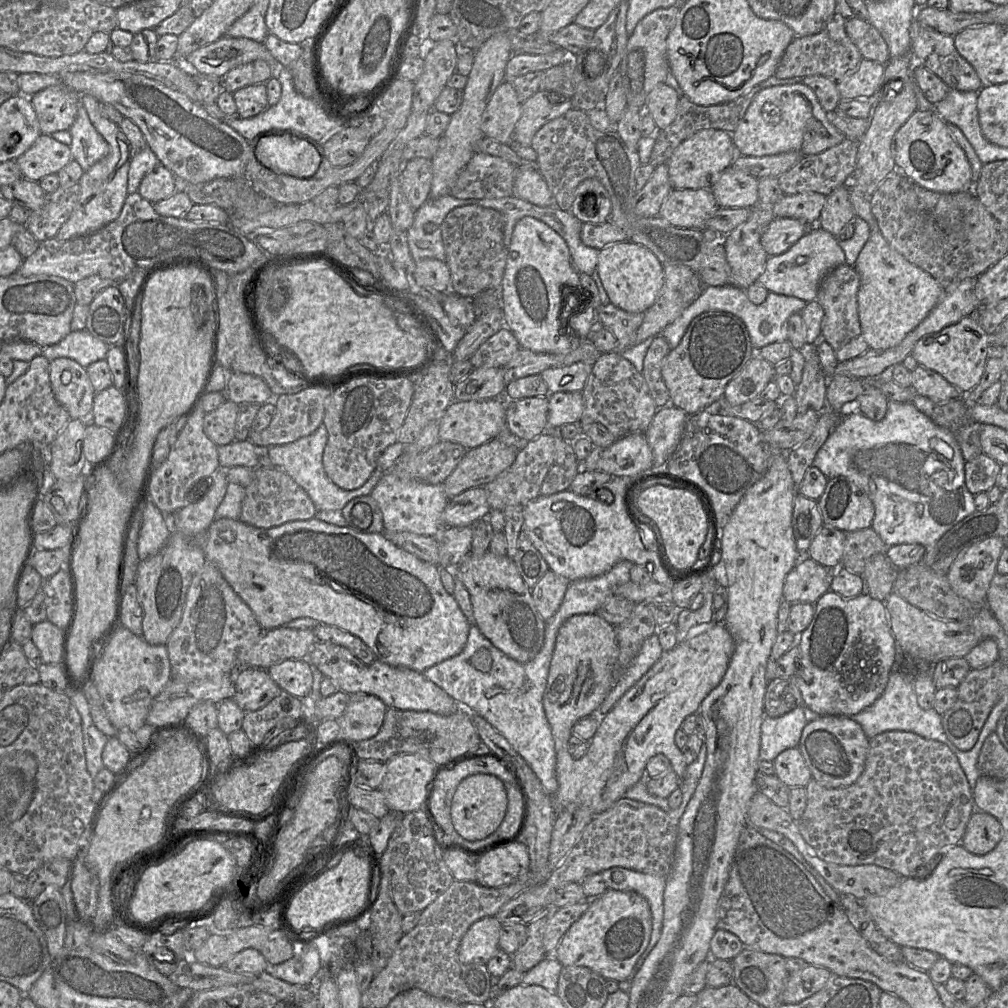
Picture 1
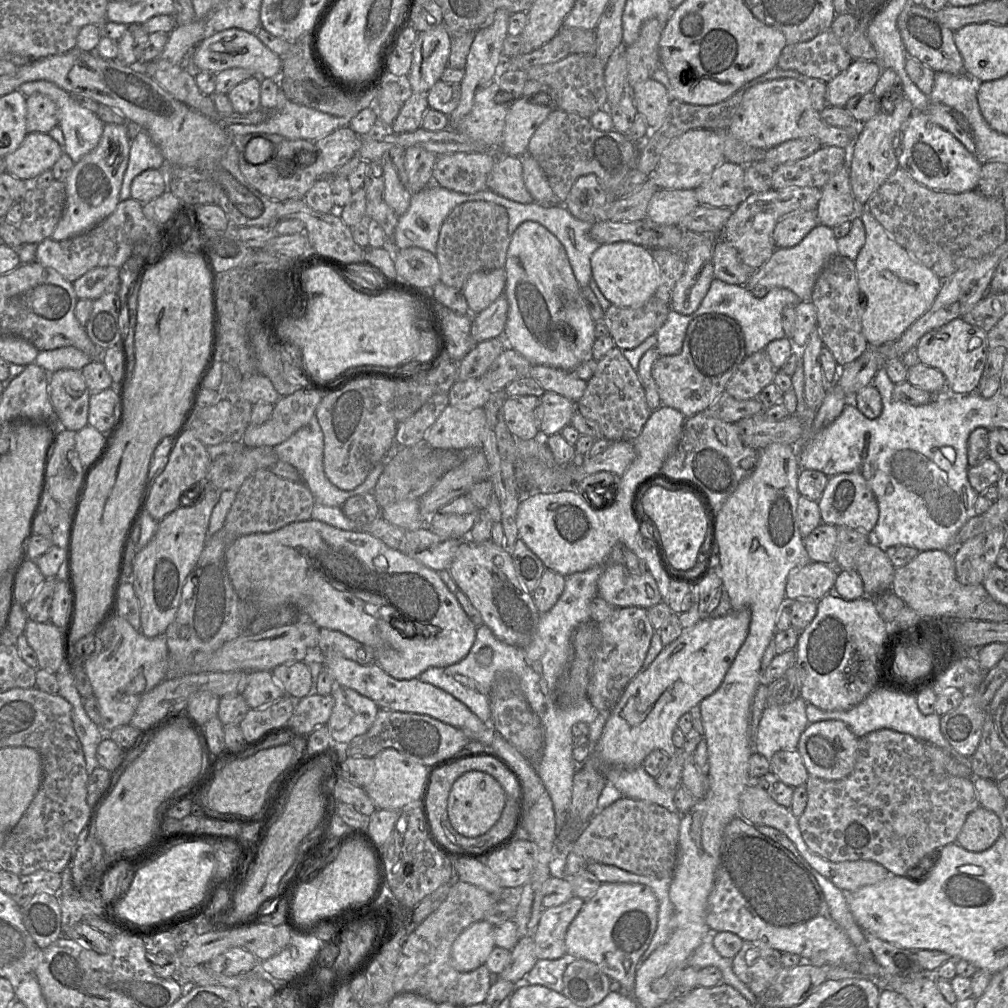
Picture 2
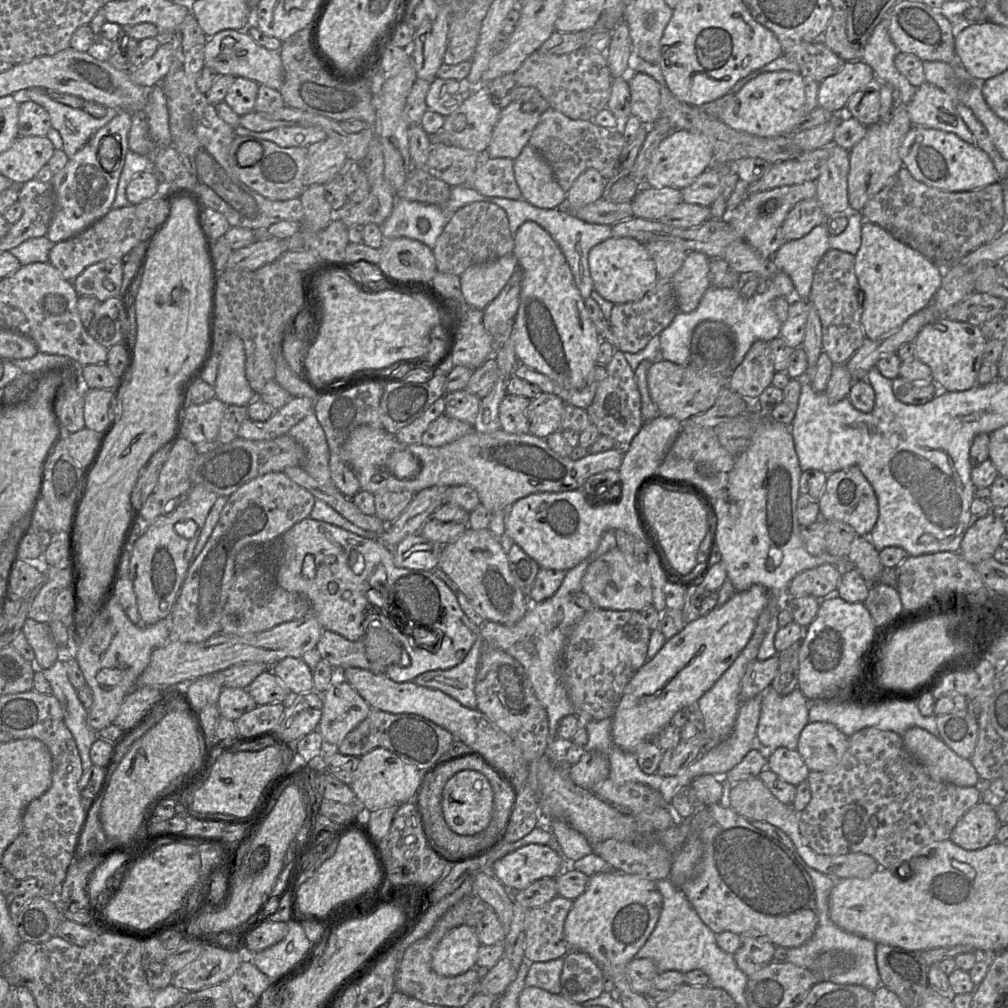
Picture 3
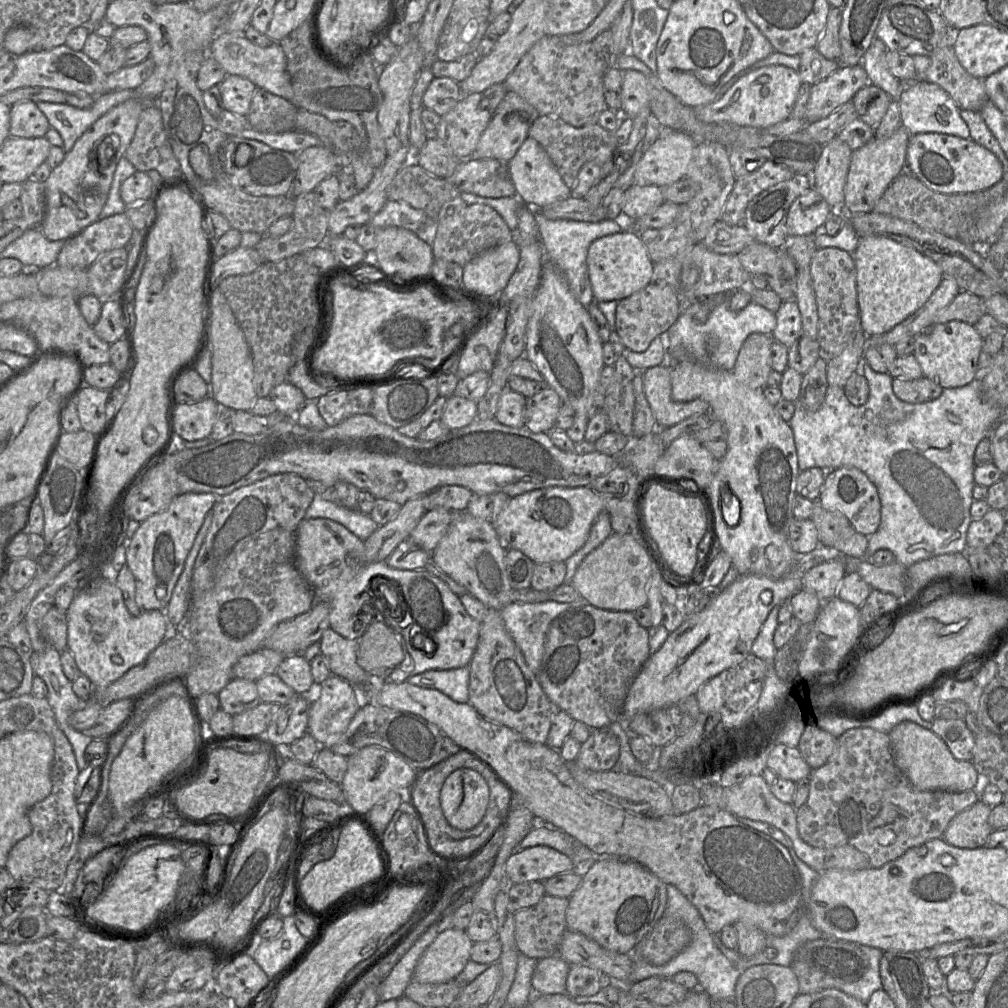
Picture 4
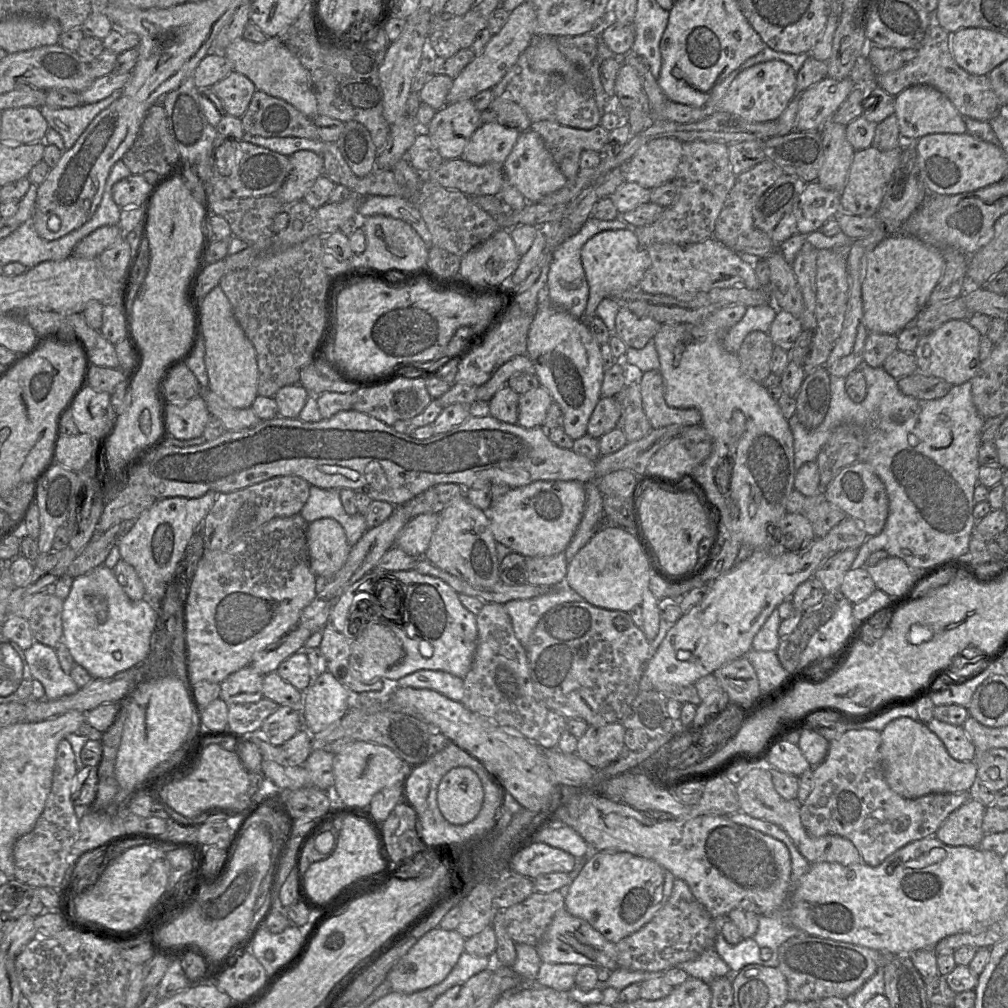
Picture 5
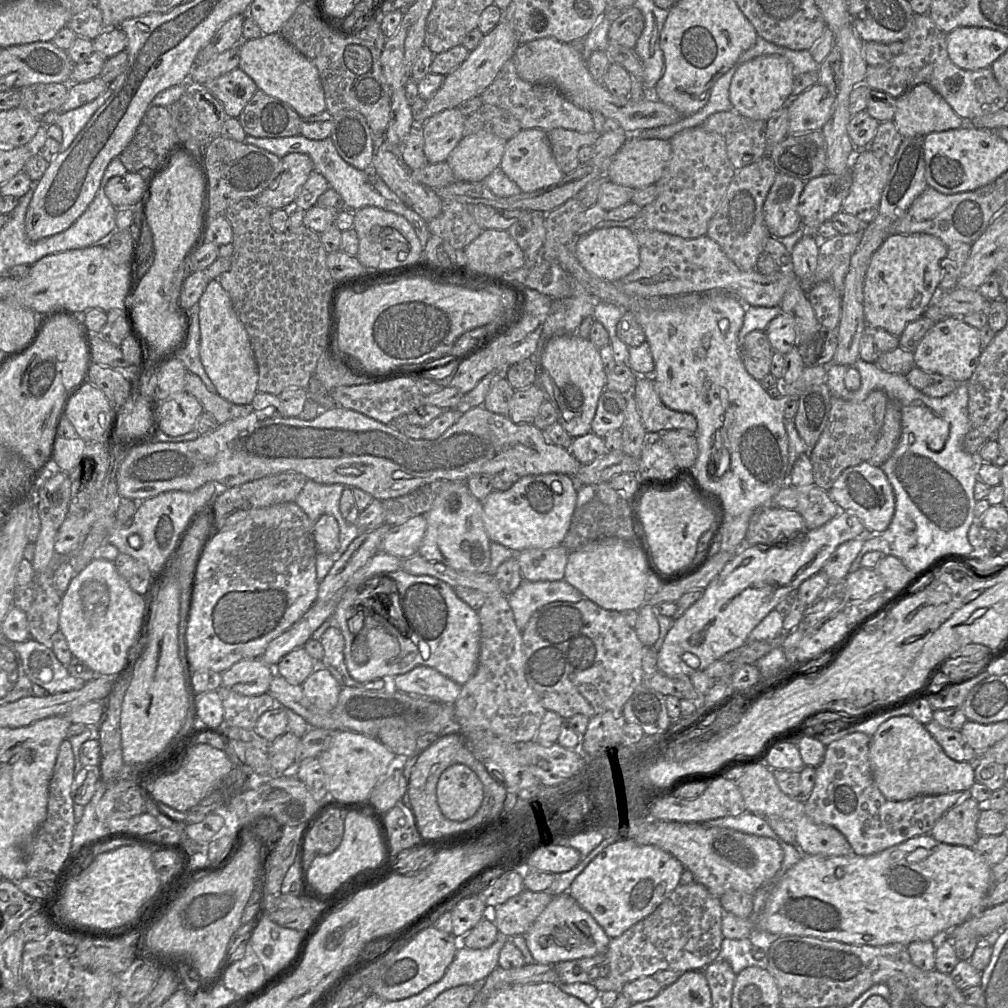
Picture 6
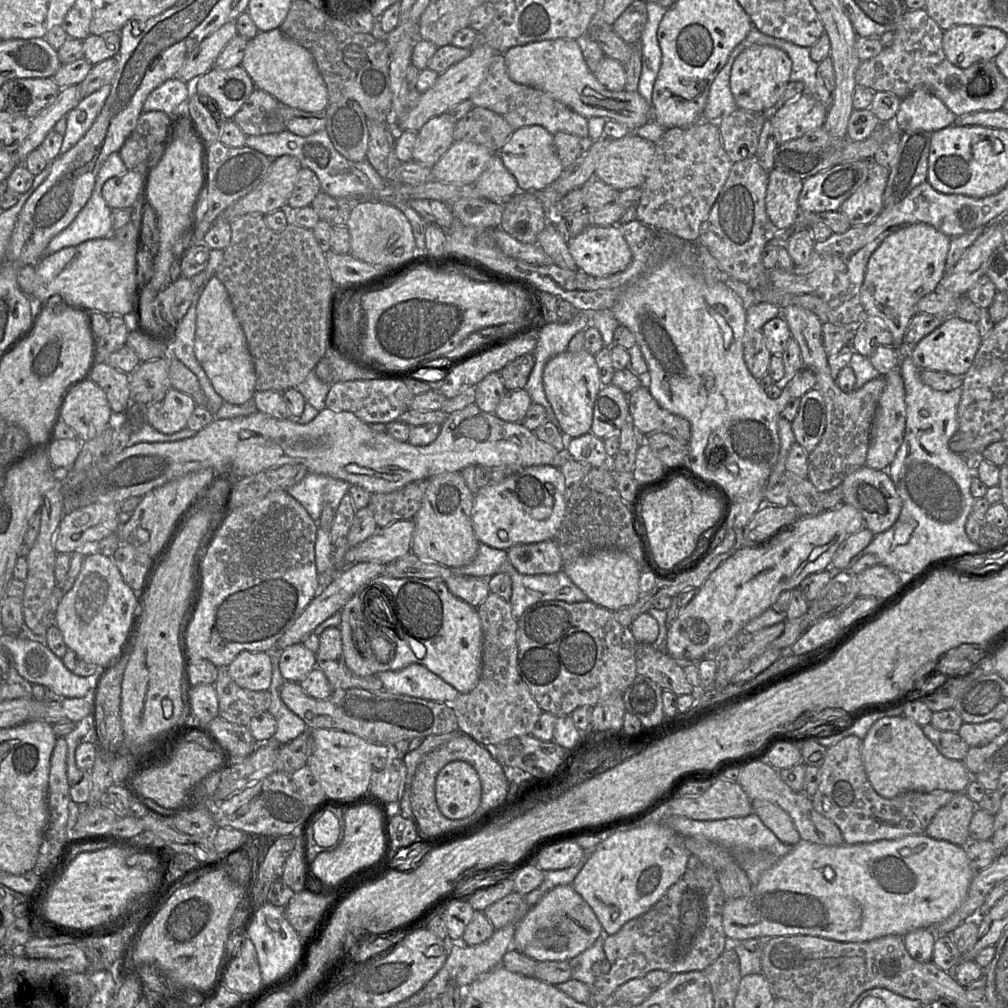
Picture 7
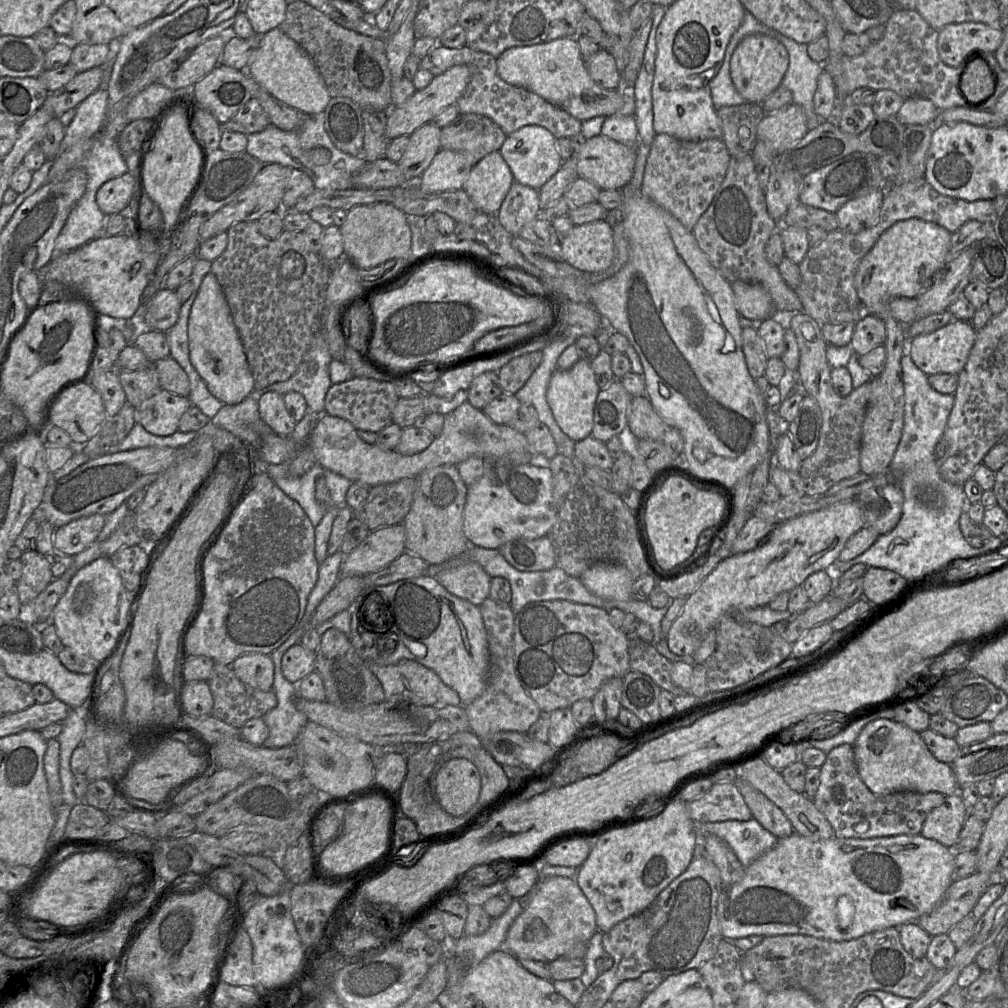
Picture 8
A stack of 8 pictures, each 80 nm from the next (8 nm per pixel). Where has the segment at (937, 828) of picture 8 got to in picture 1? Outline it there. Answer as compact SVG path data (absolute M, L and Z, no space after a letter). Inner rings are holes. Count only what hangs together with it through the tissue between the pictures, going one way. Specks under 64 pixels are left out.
M975 810L959 845L974 855L982 856L991 852L1001 841L1002 836L1002 826L995 817Z

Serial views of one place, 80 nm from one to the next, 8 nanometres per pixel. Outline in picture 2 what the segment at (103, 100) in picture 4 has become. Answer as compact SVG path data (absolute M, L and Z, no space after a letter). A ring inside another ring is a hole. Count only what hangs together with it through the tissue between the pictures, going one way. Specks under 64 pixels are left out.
M46 80L24 83L18 90L26 98L34 94L42 94L56 103L58 108L58 126L61 128L65 139L64 153L70 156L74 164L98 145L105 123L95 113L80 106L70 93Z

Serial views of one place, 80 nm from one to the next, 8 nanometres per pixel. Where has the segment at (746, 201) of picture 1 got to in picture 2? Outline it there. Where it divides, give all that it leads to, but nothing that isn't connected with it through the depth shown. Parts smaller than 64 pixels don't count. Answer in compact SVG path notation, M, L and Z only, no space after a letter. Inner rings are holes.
M723 161L695 189L700 205L733 209L749 193L744 181L744 166Z

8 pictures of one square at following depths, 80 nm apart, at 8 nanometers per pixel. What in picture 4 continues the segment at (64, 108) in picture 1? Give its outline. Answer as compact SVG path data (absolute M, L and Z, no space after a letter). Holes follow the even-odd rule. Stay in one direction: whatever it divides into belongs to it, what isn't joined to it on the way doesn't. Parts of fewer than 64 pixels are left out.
M20 101L10 108L10 137L40 138L45 137L50 129L47 117L36 103Z

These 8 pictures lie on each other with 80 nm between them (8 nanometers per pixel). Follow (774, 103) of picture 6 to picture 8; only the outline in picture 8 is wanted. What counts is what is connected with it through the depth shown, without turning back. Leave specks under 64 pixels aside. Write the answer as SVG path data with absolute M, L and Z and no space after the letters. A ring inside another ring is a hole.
M753 34L743 38L735 48L730 59L730 75L738 93L747 101L745 103L761 104L782 82L789 65L789 55L778 40L762 35Z

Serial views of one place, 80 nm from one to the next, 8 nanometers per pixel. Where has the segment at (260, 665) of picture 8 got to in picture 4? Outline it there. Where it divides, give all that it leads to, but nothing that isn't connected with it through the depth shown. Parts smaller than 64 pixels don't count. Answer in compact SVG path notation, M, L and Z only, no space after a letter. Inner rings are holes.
M233 678L218 694L220 709L231 716L253 709L262 703L256 682Z

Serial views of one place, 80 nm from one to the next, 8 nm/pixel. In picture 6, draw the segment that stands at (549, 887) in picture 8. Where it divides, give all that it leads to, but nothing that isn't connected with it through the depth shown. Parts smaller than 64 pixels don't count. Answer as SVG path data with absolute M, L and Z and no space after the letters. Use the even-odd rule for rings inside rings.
M568 892L554 896L523 936L535 963L542 965L605 955L610 943L610 938L593 916Z

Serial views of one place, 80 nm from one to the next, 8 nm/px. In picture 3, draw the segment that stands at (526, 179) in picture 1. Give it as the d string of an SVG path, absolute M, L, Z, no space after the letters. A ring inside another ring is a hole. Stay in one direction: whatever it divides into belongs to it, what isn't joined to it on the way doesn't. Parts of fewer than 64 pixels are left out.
M489 158L475 170L471 186L483 196L522 199L510 158Z

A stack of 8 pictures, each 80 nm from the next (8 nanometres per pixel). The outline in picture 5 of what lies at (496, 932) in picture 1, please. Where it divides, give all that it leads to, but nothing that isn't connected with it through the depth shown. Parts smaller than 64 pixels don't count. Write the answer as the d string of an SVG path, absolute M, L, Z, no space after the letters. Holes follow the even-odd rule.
M438 927L428 931L417 940L386 977L392 991L411 994L441 983L465 951L465 940L456 930L444 930Z

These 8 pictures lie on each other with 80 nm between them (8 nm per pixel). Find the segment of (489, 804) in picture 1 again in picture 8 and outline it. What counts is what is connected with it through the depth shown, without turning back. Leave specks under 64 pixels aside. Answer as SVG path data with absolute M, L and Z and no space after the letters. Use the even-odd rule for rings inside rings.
M465 758L443 764L436 776L436 799L451 816L466 814L478 801L481 778L475 765Z

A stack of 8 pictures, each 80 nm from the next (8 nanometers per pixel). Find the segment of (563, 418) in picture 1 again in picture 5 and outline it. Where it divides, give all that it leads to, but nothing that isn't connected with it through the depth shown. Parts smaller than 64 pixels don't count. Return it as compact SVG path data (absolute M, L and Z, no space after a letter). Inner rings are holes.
M542 386L520 395L517 424L524 428L542 427L552 403L552 397Z

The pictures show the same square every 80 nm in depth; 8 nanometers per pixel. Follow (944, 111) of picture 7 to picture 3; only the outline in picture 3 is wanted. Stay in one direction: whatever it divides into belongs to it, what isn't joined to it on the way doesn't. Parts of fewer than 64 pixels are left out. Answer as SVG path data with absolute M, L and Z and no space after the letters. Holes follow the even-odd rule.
M924 82L916 88L906 110L913 126L951 132L975 145L975 139L957 112L956 104L942 89Z

